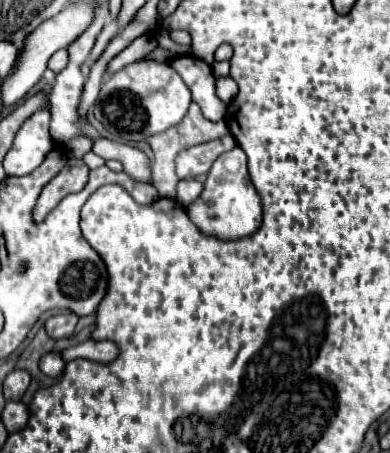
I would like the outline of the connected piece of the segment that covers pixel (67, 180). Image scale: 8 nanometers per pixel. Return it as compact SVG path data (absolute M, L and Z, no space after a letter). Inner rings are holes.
M71 158L67 166L59 172L59 176L55 176L41 192L33 212L33 220L41 222L47 216L47 212L61 202L61 198L65 198L71 192L83 190L87 184L87 176L89 176L89 168L85 166L85 162Z

